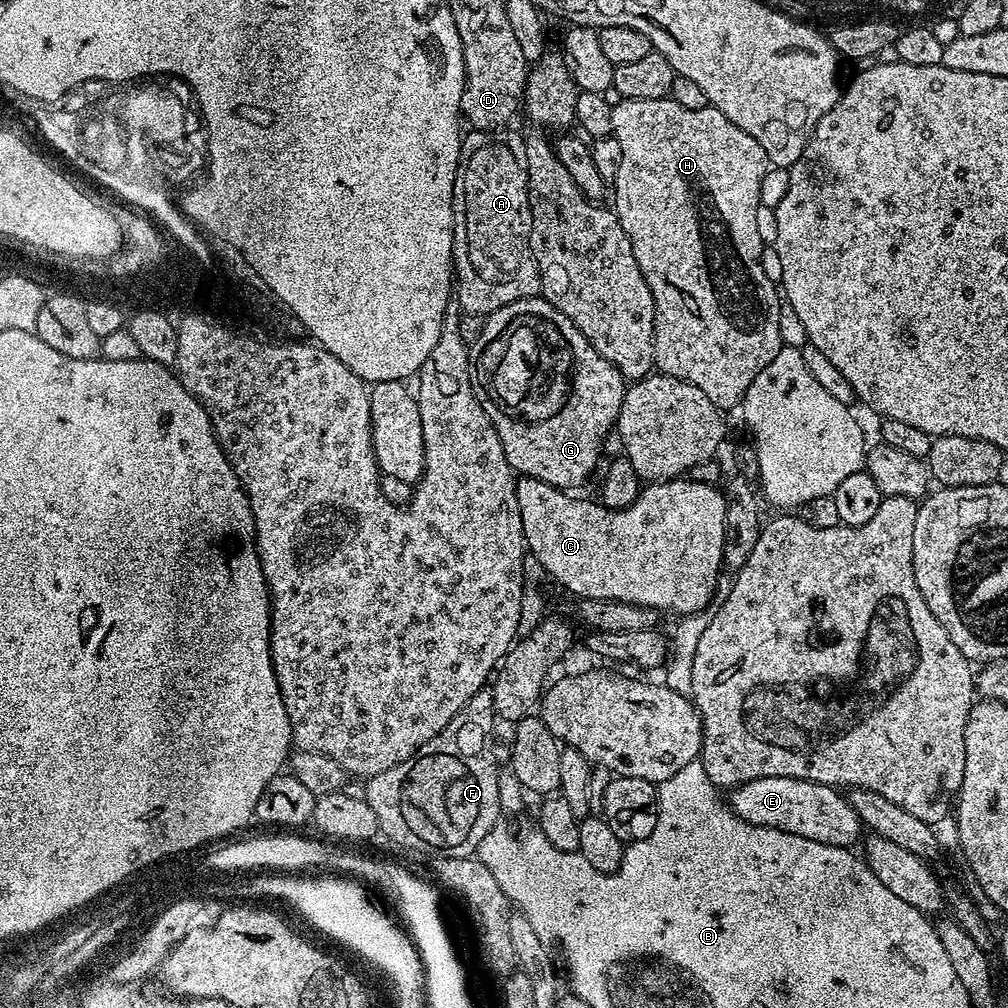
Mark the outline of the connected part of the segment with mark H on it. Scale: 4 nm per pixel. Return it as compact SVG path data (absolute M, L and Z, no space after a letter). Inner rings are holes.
M671 98L666 100L622 100L612 108L612 113L614 114L612 135L616 136L618 142L622 145L622 163L620 163L618 174L614 181L614 187L616 187L614 211L616 217L620 220L622 230L626 230L626 238L630 238L630 246L634 250L634 258L638 262L638 270L642 270L642 278L646 278L646 286L650 286L650 294L654 298L654 338L652 339L654 354L652 359L655 367L665 376L673 376L682 382L690 382L690 386L698 386L698 390L702 390L702 394L706 394L706 398L710 398L710 402L714 402L716 408L729 410L728 408L734 407L735 404L737 407L743 401L746 390L750 390L750 382L754 382L754 378L758 378L758 374L762 374L762 370L766 370L766 366L770 366L770 362L774 362L774 354L778 354L778 350L782 347L779 336L779 310L782 296L774 283L773 277L772 280L768 277L768 272L764 269L763 262L760 261L760 255L766 251L766 245L762 238L758 236L757 229L757 211L760 206L762 178L768 173L770 167L768 155L762 150L762 146L758 146L758 142L754 142L754 138L750 138L750 134L746 134L746 130L738 130L738 126L734 126L734 122L730 122L730 118L726 118L726 114L722 114L717 108L711 106L702 110L686 110L686 106L678 106L678 102L674 102Z

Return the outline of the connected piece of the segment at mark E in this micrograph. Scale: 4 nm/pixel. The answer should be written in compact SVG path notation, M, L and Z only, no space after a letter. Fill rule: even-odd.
M758 778L731 789L730 808L740 819L756 828L777 828L814 842L848 848L856 839L856 843L861 839L862 825L847 795L839 796L836 792L839 791L833 785L798 778Z

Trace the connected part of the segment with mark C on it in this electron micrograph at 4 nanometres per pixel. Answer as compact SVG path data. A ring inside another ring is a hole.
M687 478L675 480L658 480L648 482L641 487L638 498L625 508L608 508L605 504L592 500L579 500L576 494L550 486L541 480L517 479L516 493L518 494L518 510L522 514L522 530L527 551L544 567L545 573L552 576L564 588L569 588L576 598L586 600L617 600L626 604L636 604L639 608L647 608L660 612L676 612L677 617L690 616L701 612L712 603L712 595L716 593L716 581L721 579L724 546L724 527L727 524L727 506L725 493L716 484L703 484Z

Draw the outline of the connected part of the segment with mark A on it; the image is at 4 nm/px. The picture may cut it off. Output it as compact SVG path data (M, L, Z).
M472 130L461 139L456 195L452 206L452 262L454 296L465 313L487 317L510 302L529 300L540 292L540 272L532 256L532 215L528 201L528 163L521 133Z

